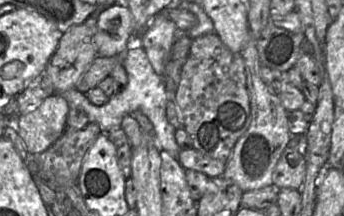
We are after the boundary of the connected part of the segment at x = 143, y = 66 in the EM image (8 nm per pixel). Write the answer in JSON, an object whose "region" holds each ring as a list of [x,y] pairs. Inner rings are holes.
{"region":[[[142,46],[133,47],[124,53],[123,66],[128,76],[126,88],[109,97],[106,104],[97,106],[91,103],[86,95],[76,88],[71,88],[61,96],[66,100],[69,107],[82,108],[86,113],[89,122],[97,123],[102,133],[108,133],[112,129],[121,127],[122,120],[125,116],[135,111],[140,111],[152,123],[156,133],[156,147],[159,151],[168,151],[175,159],[182,150],[175,139],[176,128],[172,126],[166,116],[166,105],[168,102],[167,91],[163,76],[159,76],[153,69],[148,56]]]}

